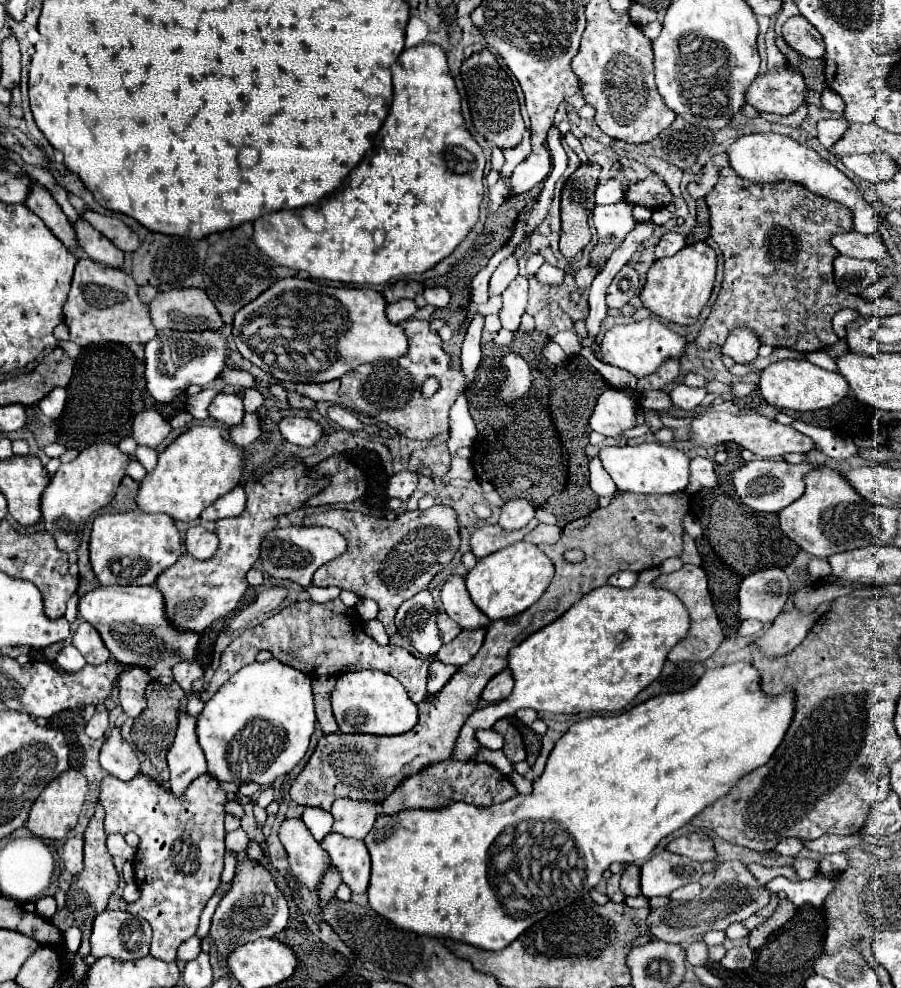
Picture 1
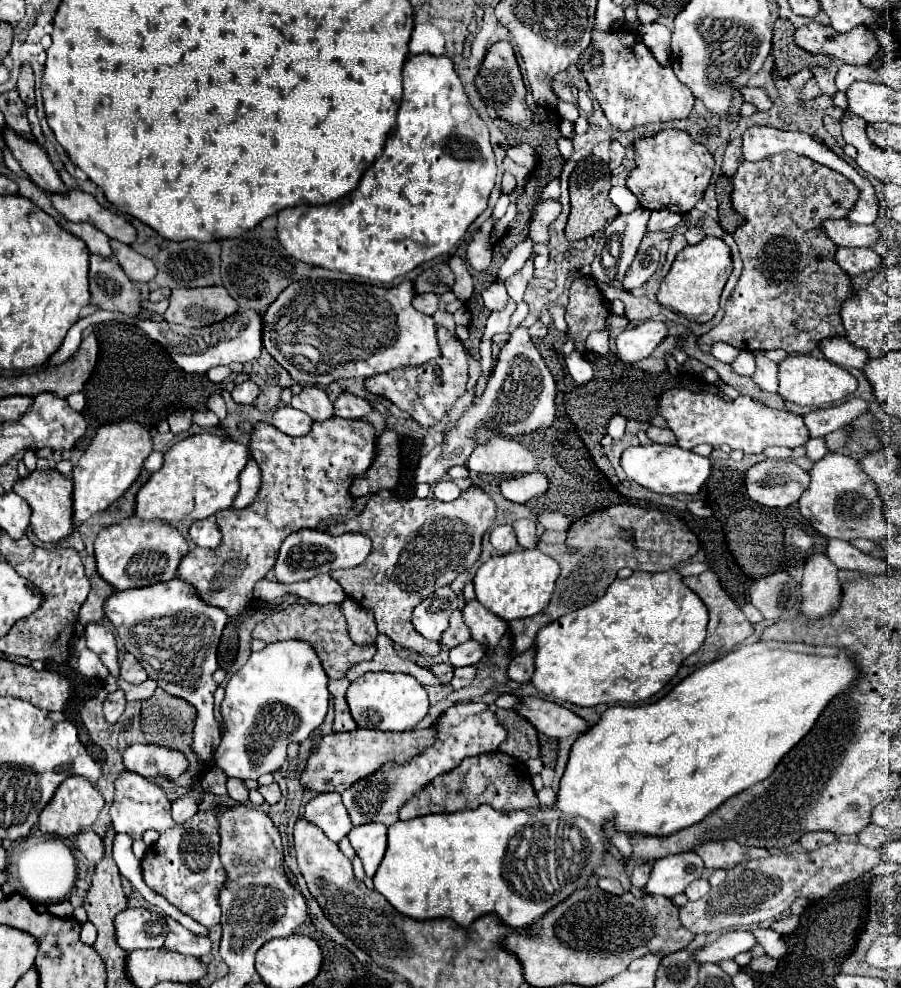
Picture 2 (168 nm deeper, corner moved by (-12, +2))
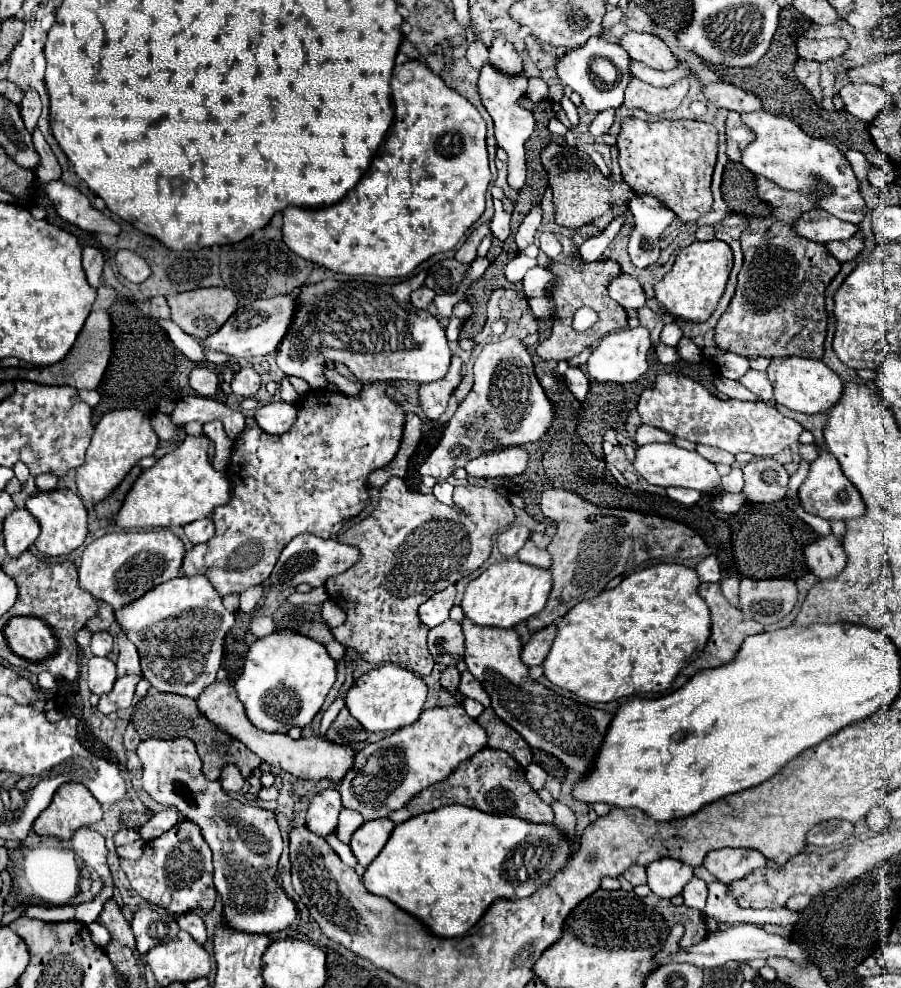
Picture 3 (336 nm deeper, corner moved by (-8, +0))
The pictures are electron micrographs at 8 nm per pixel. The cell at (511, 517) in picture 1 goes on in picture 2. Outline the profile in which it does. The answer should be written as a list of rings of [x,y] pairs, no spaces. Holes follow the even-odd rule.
[[[527,518],[515,520],[513,528],[515,528],[515,534],[517,534],[517,542],[523,548],[535,548],[537,546],[535,544],[535,522],[533,520],[527,520]]]

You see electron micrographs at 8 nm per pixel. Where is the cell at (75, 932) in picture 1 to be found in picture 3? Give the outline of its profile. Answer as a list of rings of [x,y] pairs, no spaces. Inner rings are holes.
[[[97,922],[89,924],[89,932],[91,932],[93,942],[95,942],[95,944],[99,944],[99,946],[103,946],[103,948],[111,942],[111,934],[109,934],[109,930],[107,930],[105,926],[97,924]]]

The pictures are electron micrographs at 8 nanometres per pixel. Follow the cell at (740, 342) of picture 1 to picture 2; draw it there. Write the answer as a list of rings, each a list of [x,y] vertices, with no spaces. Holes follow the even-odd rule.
[[[763,350],[753,352],[753,356],[757,362],[757,370],[753,374],[755,384],[765,392],[777,392],[777,364],[769,360]]]

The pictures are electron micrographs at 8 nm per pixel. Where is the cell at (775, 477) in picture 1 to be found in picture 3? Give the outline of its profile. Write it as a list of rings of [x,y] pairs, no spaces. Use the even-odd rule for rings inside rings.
[[[755,458],[743,466],[743,494],[751,502],[777,502],[785,496],[789,476],[773,458]]]

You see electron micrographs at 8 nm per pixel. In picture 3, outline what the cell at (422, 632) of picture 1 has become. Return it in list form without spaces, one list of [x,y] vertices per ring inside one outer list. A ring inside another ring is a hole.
[[[447,586],[445,590],[433,594],[427,602],[419,606],[419,618],[423,624],[429,628],[439,626],[449,618],[449,610],[453,608],[455,602],[455,586]]]

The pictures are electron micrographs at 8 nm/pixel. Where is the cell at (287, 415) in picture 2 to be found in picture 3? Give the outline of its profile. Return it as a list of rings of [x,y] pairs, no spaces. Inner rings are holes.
[[[271,402],[255,410],[255,420],[259,428],[267,434],[283,434],[287,432],[297,416],[297,408],[287,402]]]

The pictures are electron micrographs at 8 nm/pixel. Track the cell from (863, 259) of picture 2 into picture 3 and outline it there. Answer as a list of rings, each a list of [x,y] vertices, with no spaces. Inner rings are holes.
[[[853,236],[849,240],[835,240],[835,242],[829,242],[825,244],[827,250],[839,260],[839,262],[849,262],[853,260],[861,250],[863,250],[863,240]]]

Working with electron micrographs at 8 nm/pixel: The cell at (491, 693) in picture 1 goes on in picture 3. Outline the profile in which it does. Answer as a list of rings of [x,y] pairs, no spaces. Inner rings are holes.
[[[555,624],[537,630],[537,632],[531,636],[531,640],[525,644],[523,652],[521,652],[523,662],[525,662],[527,666],[539,666],[539,664],[545,660],[545,656],[549,654],[555,634],[557,634],[557,626],[555,626]]]

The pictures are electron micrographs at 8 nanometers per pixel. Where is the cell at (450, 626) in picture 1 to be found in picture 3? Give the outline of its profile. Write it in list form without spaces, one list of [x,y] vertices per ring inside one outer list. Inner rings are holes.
[[[445,620],[443,624],[431,628],[427,646],[435,662],[445,666],[455,666],[457,662],[463,660],[463,654],[465,654],[461,626],[453,620]]]

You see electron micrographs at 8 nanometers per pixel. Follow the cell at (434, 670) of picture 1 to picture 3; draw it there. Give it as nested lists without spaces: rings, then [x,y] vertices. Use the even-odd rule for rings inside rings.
[[[463,672],[461,674],[461,684],[459,684],[459,692],[467,698],[473,698],[477,702],[481,702],[485,708],[489,706],[489,696],[487,692],[483,690],[483,686],[473,678],[471,672]]]

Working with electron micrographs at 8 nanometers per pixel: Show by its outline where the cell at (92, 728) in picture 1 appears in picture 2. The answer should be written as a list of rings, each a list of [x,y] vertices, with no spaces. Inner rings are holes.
[[[117,690],[117,692],[109,694],[107,700],[105,700],[105,704],[103,704],[103,716],[105,716],[107,724],[109,726],[117,724],[119,716],[123,714],[123,710],[125,710],[125,696],[123,696],[123,692]]]

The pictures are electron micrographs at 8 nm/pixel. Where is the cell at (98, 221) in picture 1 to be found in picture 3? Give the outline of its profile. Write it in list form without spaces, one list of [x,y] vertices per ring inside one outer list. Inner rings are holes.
[[[61,180],[49,182],[43,188],[45,188],[47,196],[55,204],[55,208],[63,220],[79,226],[81,230],[95,232],[95,234],[99,234],[99,232],[105,232],[111,236],[119,234],[119,224],[113,222],[103,212],[95,210],[91,206],[91,202],[87,200],[87,196],[83,196],[77,188],[69,186]]]

